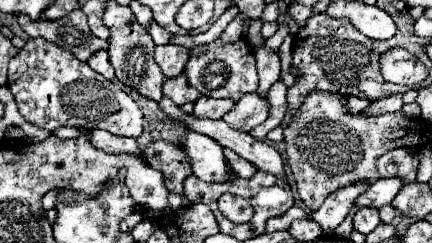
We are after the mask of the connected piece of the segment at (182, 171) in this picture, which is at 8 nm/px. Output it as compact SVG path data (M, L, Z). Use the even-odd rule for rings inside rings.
M158 140L144 150L144 156L152 168L162 172L168 190L174 194L182 194L184 180L192 174L192 166L188 164L184 150L176 144Z

